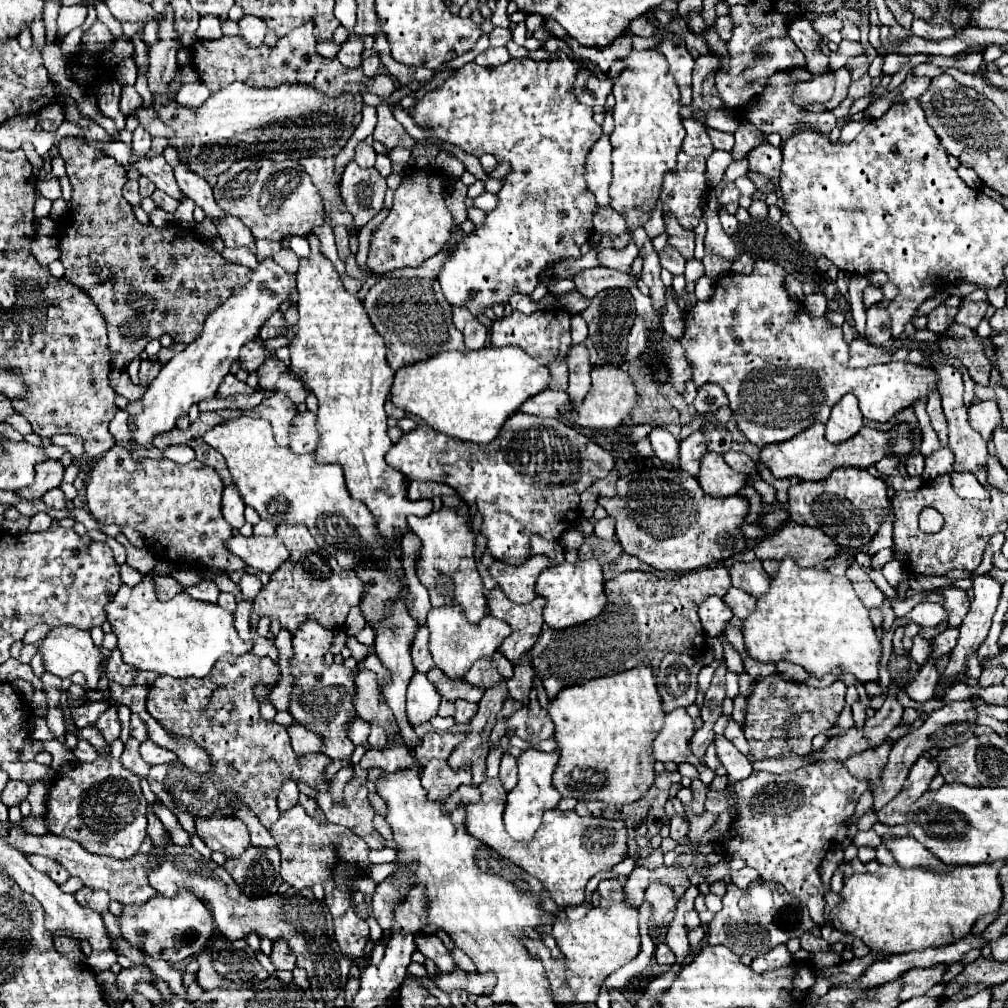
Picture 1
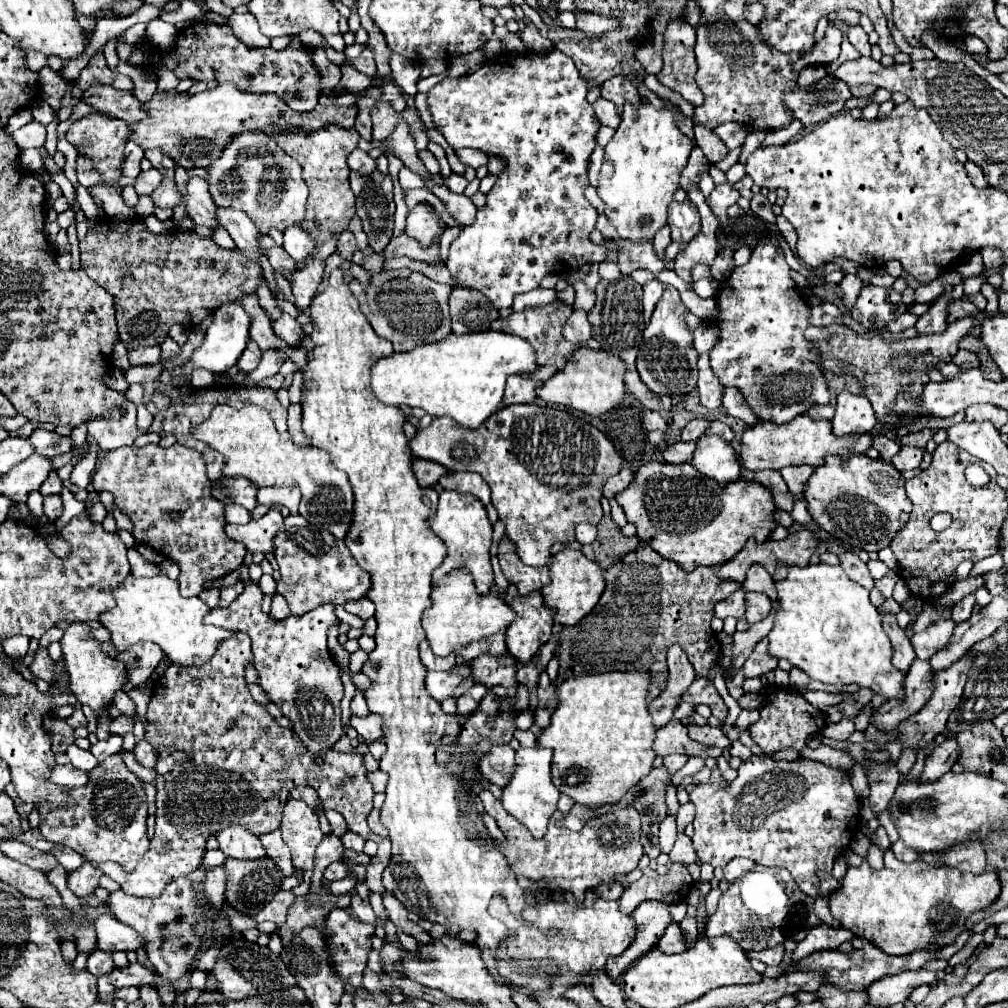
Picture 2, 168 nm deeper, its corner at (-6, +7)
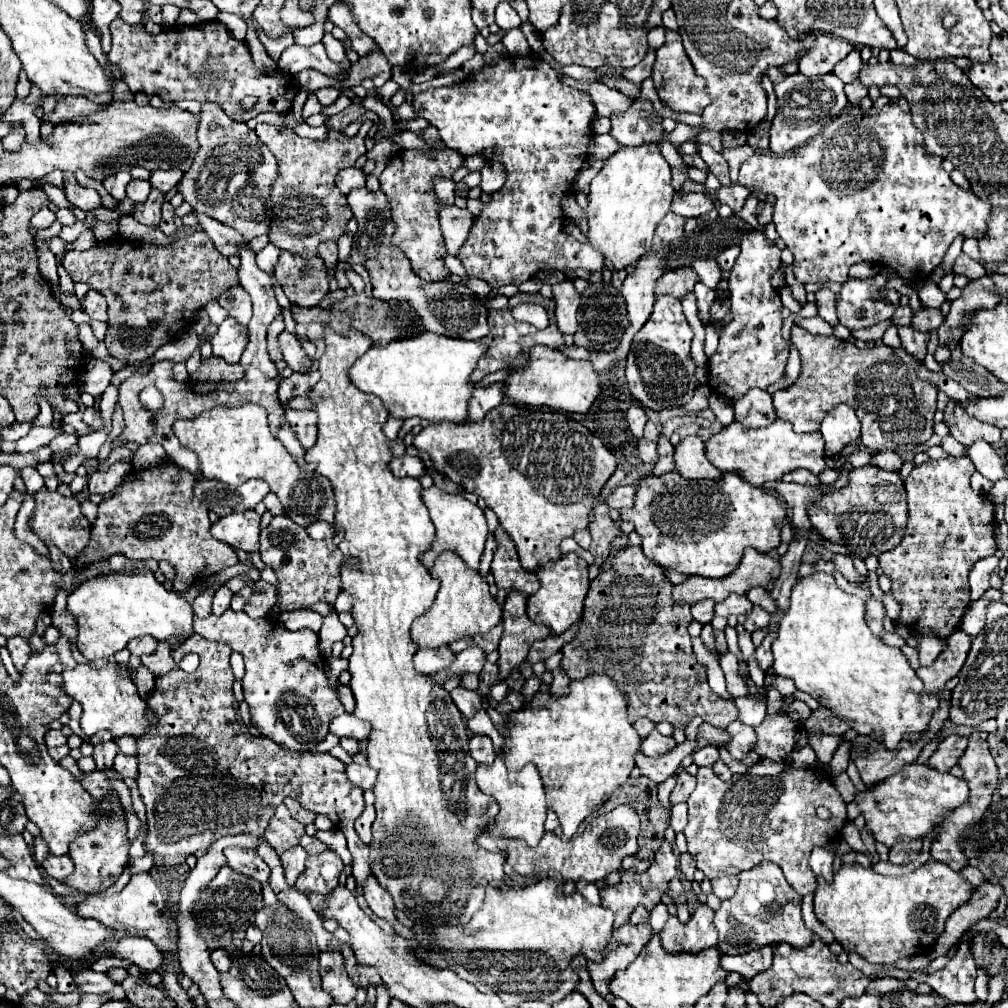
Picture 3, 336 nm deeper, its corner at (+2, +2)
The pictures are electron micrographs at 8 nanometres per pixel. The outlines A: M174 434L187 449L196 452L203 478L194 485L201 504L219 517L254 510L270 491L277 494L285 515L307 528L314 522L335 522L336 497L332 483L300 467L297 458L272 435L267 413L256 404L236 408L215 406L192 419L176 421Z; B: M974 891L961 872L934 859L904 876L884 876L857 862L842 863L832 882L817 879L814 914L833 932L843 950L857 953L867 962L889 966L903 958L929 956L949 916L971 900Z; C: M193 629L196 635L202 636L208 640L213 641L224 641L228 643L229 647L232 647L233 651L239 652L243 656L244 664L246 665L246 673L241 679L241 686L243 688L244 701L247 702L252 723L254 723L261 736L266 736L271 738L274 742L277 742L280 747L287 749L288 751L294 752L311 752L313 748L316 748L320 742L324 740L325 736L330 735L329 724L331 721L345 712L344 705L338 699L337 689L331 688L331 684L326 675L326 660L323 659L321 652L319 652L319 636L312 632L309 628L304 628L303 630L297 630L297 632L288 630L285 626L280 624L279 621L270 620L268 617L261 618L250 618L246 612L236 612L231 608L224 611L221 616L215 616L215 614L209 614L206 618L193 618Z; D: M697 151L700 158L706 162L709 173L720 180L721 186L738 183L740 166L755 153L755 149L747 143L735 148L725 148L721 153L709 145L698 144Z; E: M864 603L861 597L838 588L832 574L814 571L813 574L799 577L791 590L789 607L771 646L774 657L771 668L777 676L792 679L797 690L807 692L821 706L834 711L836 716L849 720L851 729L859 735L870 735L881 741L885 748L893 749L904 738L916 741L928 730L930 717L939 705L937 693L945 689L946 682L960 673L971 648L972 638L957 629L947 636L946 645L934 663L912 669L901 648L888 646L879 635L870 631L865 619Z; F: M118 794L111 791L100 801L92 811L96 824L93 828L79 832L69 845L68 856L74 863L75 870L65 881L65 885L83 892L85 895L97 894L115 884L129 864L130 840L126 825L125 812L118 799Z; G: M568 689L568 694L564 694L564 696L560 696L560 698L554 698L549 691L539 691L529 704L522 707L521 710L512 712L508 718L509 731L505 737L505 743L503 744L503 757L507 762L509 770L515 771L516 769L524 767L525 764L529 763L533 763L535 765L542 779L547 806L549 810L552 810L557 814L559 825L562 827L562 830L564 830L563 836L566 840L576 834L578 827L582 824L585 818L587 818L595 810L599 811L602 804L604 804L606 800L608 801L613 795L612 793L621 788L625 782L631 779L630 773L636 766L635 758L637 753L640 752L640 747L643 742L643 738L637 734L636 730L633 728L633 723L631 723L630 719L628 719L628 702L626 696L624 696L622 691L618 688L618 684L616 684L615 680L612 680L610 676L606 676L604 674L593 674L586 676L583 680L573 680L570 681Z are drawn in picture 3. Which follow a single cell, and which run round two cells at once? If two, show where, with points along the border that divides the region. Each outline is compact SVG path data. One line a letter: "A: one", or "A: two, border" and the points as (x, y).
A: two, border (206, 479), (216, 479), (234, 486), (245, 479), (260, 478), (268, 484), (271, 490)
B: one
C: one
D: two, border (721, 152), (728, 166), (728, 176), (731, 182)
E: two, border (915, 669), (915, 674), (922, 682), (920, 691), (936, 695)
F: one
G: one

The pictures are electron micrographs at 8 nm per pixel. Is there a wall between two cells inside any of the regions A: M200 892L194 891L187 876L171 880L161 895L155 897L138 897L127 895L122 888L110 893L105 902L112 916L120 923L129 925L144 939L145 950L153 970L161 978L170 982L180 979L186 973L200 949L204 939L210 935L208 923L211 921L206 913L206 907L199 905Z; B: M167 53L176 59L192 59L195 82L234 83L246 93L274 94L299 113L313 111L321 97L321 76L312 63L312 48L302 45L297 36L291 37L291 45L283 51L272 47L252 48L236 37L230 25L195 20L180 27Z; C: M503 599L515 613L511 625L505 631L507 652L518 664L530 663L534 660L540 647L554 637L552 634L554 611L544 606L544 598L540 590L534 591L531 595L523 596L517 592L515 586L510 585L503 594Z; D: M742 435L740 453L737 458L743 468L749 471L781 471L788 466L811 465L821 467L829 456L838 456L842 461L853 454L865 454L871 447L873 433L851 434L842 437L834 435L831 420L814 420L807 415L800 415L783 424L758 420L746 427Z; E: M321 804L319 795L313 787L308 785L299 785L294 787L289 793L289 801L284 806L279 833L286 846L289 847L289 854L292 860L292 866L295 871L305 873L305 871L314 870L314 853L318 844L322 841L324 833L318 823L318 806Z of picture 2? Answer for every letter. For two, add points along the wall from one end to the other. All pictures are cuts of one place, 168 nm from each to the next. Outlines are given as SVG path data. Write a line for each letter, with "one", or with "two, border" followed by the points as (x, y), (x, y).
A: one
B: one
C: one
D: one
E: two, border (289, 799), (300, 799), (316, 813)

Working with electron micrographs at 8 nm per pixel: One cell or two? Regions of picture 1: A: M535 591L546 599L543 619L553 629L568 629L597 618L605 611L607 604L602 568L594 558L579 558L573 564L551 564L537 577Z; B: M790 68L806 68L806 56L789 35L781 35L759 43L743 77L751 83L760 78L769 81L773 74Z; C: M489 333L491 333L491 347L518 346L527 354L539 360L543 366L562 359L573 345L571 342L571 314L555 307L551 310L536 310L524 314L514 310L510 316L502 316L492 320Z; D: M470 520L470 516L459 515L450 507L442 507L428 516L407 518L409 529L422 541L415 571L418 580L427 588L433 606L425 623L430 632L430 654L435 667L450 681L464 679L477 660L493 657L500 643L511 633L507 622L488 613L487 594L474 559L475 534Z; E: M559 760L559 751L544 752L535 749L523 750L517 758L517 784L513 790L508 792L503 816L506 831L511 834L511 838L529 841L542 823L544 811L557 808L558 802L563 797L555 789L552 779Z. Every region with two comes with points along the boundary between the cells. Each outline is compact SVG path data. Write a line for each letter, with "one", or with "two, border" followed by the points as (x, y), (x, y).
A: one
B: one
C: one
D: two, border (433, 608), (455, 604), (471, 624), (477, 624), (487, 612)
E: one

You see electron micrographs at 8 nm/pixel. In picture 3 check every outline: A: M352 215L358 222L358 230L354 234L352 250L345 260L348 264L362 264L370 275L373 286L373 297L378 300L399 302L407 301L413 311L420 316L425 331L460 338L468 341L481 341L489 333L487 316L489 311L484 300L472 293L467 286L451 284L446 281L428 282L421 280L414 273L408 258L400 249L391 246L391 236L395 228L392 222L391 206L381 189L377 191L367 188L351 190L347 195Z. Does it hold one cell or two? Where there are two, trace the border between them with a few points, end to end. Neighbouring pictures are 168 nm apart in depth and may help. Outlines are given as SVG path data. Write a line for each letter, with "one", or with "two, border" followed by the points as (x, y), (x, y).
A: one

